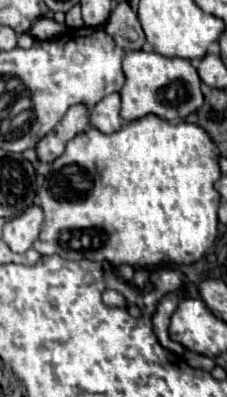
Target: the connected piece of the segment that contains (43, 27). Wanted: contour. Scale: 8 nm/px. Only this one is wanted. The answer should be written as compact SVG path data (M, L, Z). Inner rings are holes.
M39 18L39 20L31 26L29 34L31 34L33 38L37 38L37 40L51 40L51 38L59 36L63 30L65 30L65 26L59 24L59 22L55 22L53 18Z

